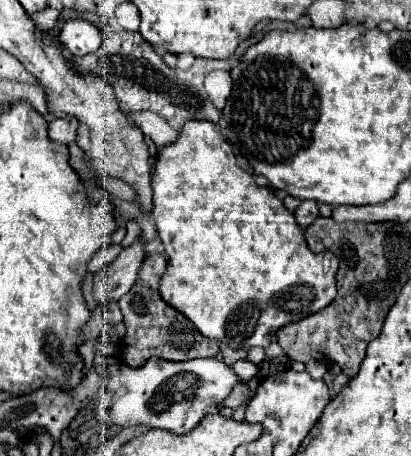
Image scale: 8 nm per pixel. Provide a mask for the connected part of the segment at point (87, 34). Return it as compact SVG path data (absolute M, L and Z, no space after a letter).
M69 20L65 22L59 34L59 40L61 40L61 46L67 52L71 52L69 56L77 58L77 56L97 52L103 36L101 36L101 30L87 20Z

